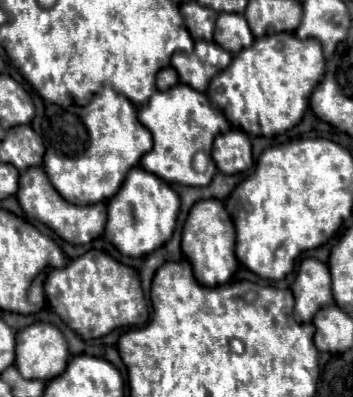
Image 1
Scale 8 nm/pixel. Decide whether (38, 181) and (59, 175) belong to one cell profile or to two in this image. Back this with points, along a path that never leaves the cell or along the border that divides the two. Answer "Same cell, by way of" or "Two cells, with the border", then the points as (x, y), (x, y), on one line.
Two cells, with the border (42, 166), (53, 187), (69, 203), (80, 206), (95, 203), (106, 204)

